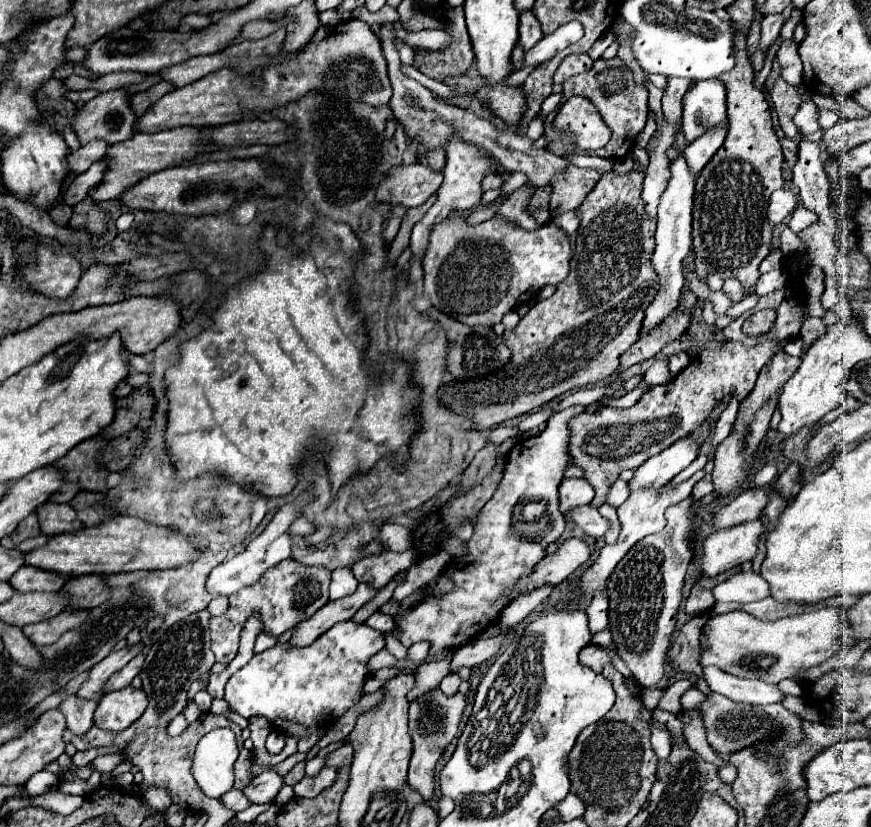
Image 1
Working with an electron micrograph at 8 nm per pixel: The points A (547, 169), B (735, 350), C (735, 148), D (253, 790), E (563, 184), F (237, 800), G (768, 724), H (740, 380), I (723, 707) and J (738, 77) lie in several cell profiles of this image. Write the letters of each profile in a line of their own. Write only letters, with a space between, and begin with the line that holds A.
A
B H
C J
D
E
F
G I

